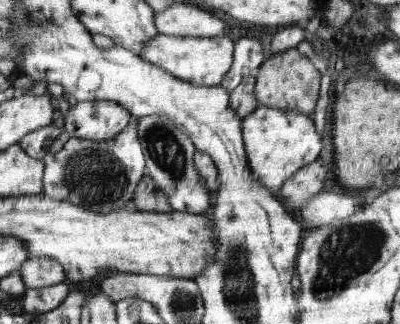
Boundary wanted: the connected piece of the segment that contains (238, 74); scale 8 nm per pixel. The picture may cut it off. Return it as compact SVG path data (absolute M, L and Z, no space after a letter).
M240 39L235 43L233 60L221 86L232 91L245 77L253 75L264 61L264 51L258 39Z

